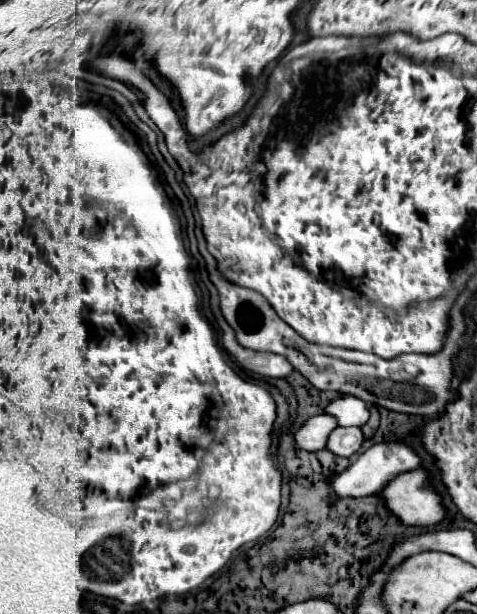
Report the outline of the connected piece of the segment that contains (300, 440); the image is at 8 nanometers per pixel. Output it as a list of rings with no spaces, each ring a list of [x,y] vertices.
[[[314,415],[294,429],[294,445],[304,451],[320,451],[326,445],[328,433],[336,429],[336,421],[330,415]]]

